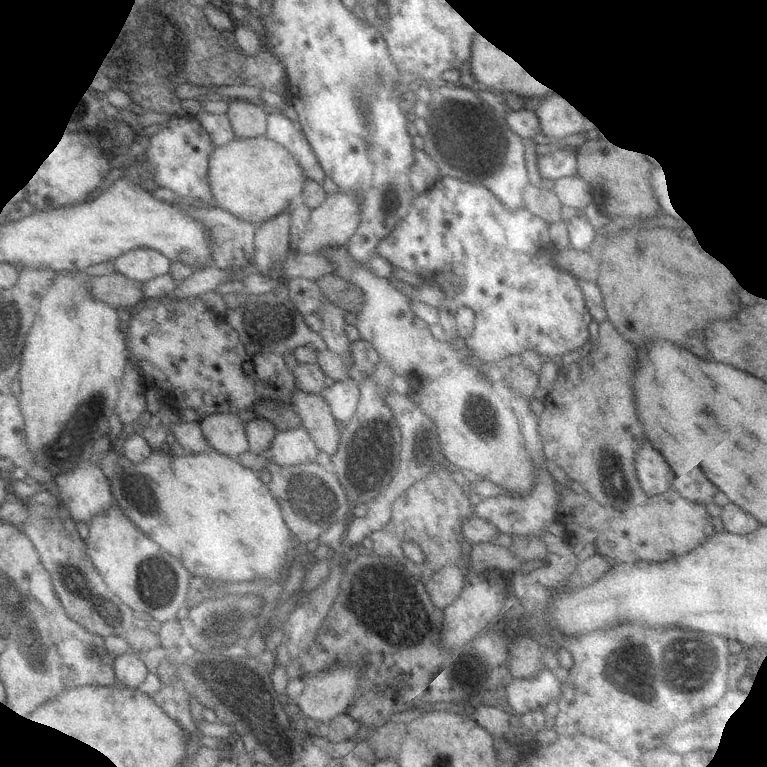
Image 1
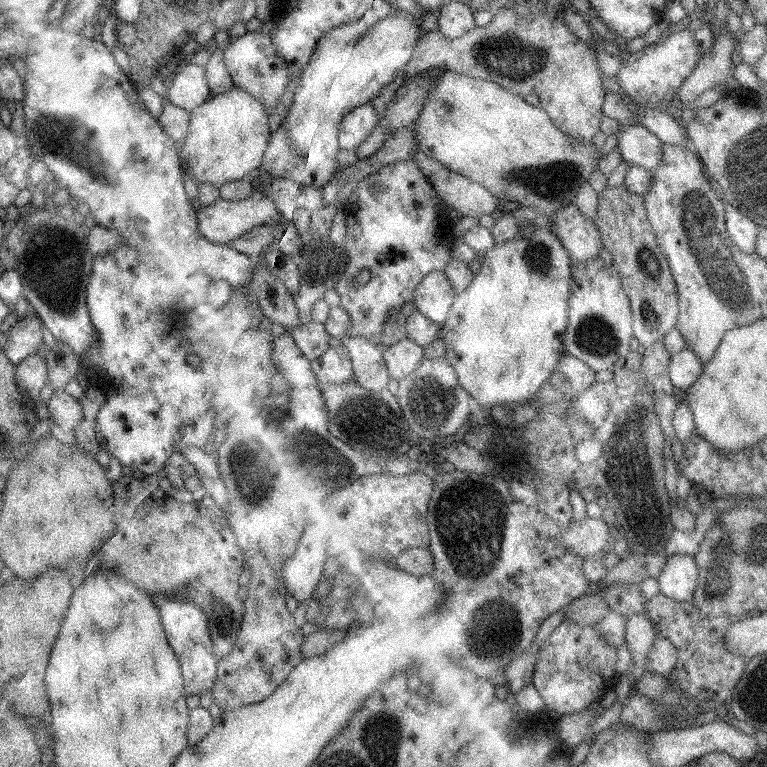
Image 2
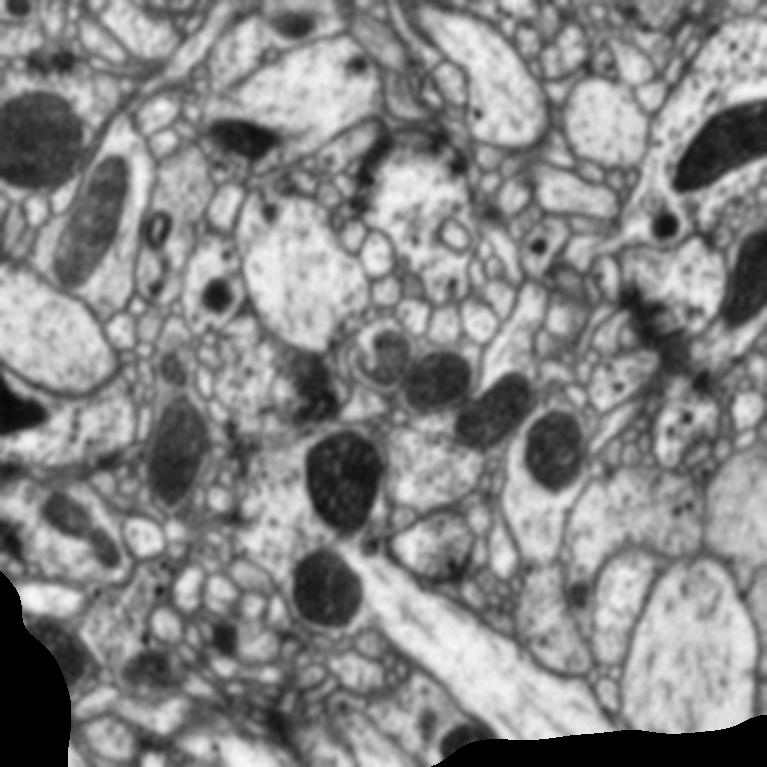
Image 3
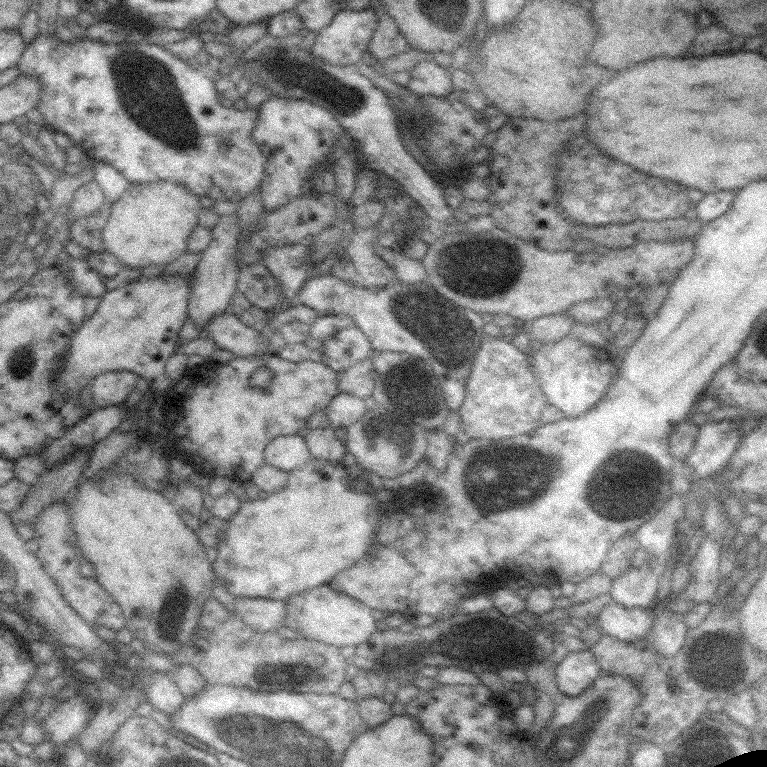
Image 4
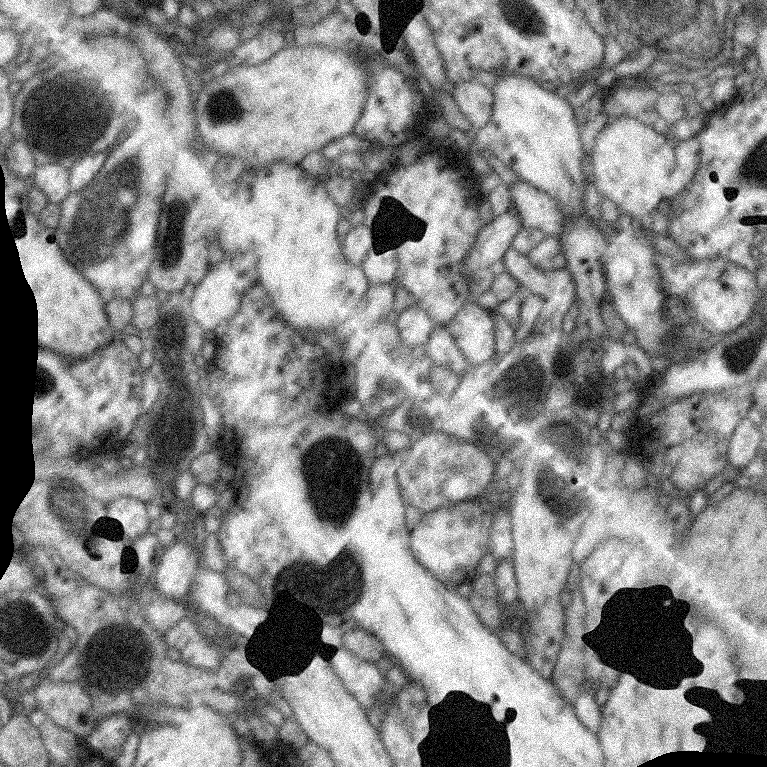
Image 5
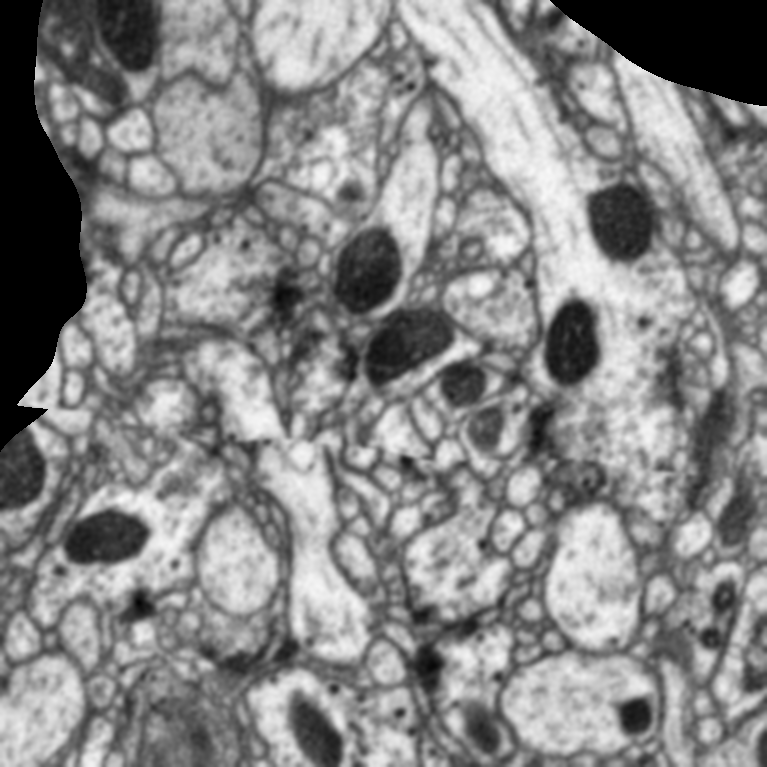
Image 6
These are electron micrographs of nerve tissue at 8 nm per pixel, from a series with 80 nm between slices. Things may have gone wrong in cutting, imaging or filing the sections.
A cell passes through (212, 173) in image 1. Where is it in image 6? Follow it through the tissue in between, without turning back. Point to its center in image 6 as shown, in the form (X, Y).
(238, 571)

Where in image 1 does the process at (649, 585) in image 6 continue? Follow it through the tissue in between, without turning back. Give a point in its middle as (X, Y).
(86, 490)

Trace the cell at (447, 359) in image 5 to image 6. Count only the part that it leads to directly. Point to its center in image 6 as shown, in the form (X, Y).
(431, 425)

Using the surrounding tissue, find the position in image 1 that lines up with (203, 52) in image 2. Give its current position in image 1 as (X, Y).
(211, 104)

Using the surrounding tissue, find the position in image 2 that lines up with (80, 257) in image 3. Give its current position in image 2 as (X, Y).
(730, 292)

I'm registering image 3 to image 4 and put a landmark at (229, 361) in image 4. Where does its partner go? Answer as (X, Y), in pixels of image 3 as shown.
(472, 201)

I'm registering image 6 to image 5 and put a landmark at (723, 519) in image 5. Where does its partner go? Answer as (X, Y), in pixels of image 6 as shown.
(216, 187)

